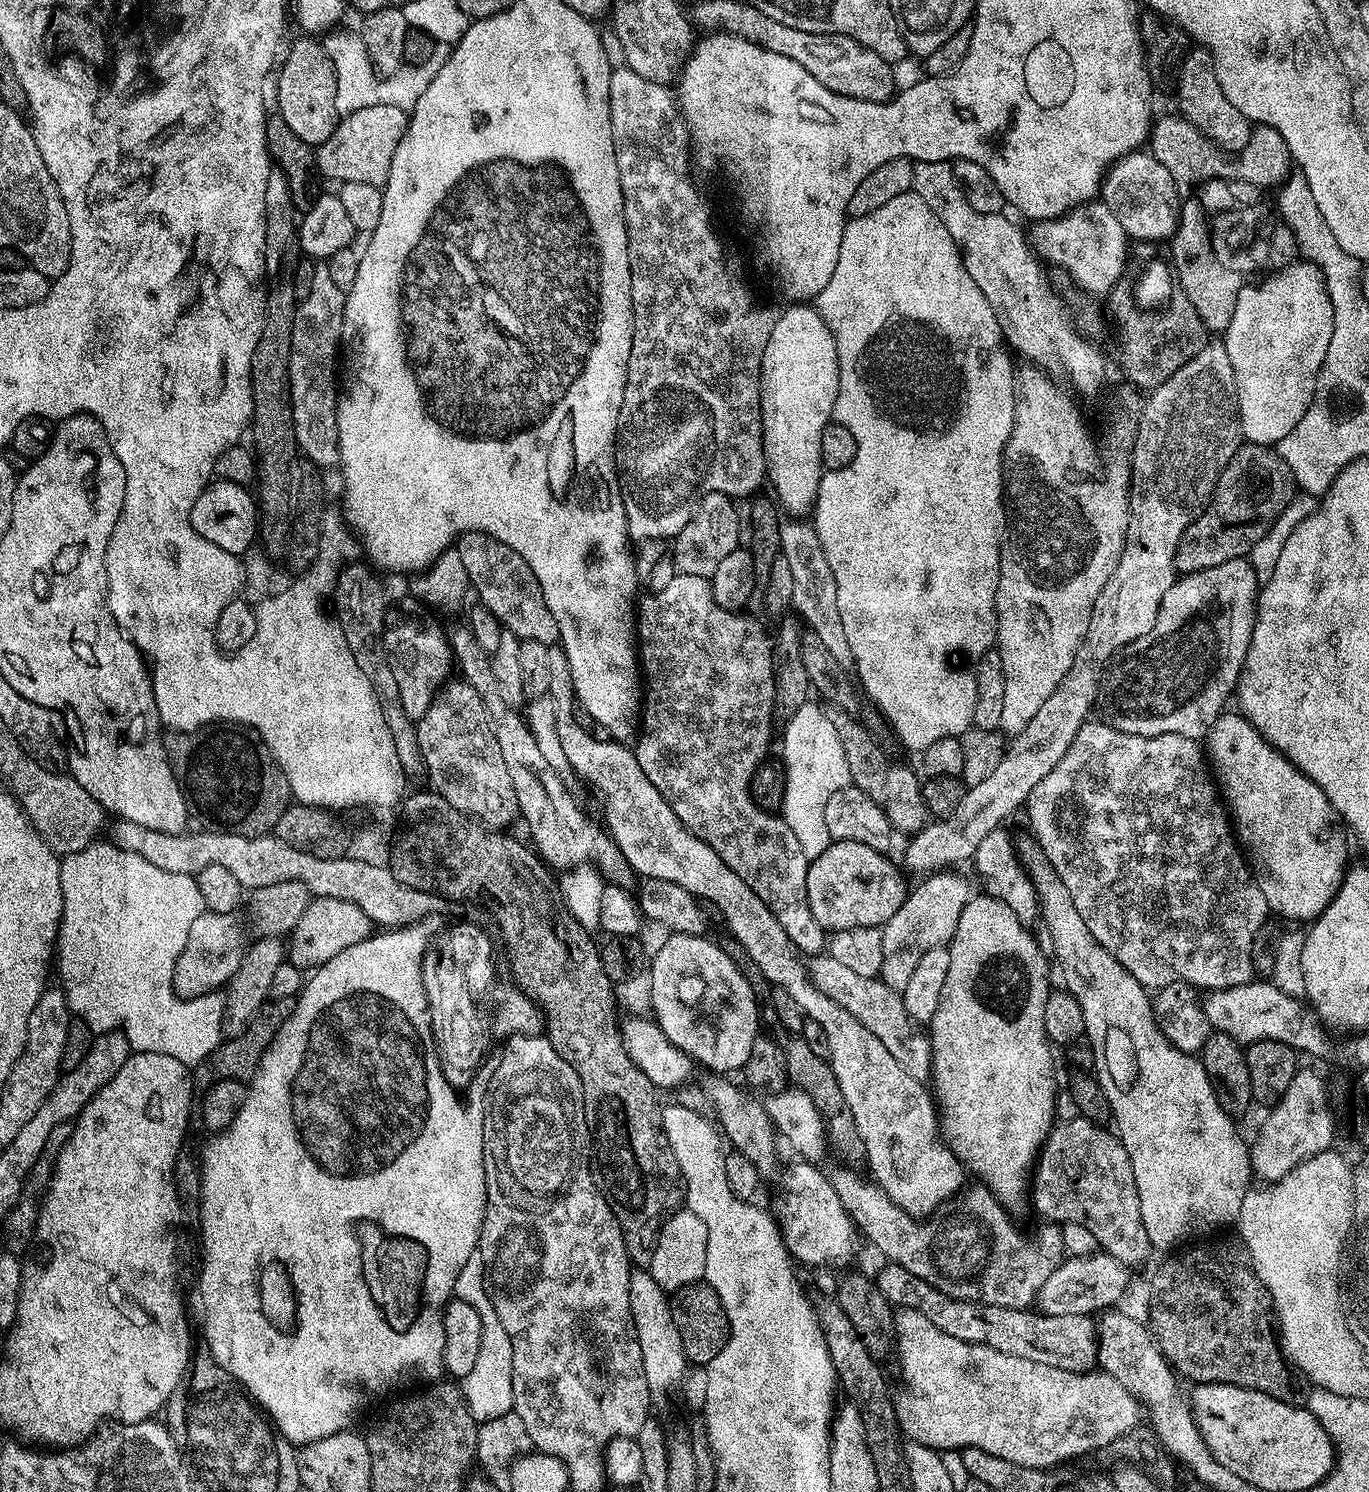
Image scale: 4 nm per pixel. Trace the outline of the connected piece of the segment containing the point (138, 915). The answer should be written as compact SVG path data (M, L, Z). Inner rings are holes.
M105 845L96 848L97 846L89 846L83 848L78 854L70 854L69 856L63 857L58 864L58 900L60 900L64 905L59 905L58 908L58 927L56 930L56 938L54 941L54 972L60 975L59 987L64 993L64 1002L68 1005L68 1011L73 1017L81 1019L83 1023L89 1028L92 1034L99 1034L102 1032L115 1032L117 1029L121 1028L126 1030L126 1035L128 1037L128 1047L132 1052L153 1052L154 1054L166 1054L170 1058L174 1058L178 1062L182 1062L185 1066L195 1066L201 1064L204 1059L206 1059L215 1048L217 1048L222 1043L222 1033L220 1030L220 1017L222 1015L222 1004L219 999L216 998L201 998L199 1000L182 1000L176 994L170 990L166 990L166 985L172 979L172 970L176 965L176 959L178 954L182 952L182 946L186 944L186 934L190 934L190 926L194 923L194 918L198 918L201 912L205 911L204 900L202 894L199 893L199 888L196 885L195 879L193 877L187 876L186 874L170 874L166 870L158 870L158 866L150 866L150 862L146 862L142 858L138 858L130 854L129 852L121 852L119 849L114 849L110 846Z

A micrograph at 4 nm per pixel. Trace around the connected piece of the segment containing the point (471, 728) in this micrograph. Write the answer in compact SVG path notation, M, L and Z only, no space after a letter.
M467 682L449 689L440 700L430 702L426 714L415 725L416 741L420 747L419 759L424 759L428 780L440 791L439 799L453 810L479 822L488 830L504 830L512 819L517 819L520 811L515 800L514 787L510 778L510 764L499 748L492 724L488 720L486 706L482 698Z

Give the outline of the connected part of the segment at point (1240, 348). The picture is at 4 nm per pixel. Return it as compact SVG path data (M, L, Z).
M1284 268L1281 272L1276 272L1273 276L1268 276L1257 288L1245 286L1240 289L1234 314L1230 318L1227 328L1222 333L1222 343L1226 354L1230 360L1230 366L1234 370L1234 382L1236 383L1236 401L1240 407L1240 431L1243 439L1248 444L1263 444L1265 446L1279 445L1280 440L1298 426L1298 422L1306 414L1306 410L1311 408L1320 379L1320 371L1326 358L1326 350L1330 350L1330 338L1334 330L1334 314L1332 313L1332 300L1328 296L1327 287L1323 283L1312 284L1312 276L1308 272L1299 272L1296 268Z

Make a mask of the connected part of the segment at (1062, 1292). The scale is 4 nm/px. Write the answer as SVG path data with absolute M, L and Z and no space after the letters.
M1103 1252L1085 1255L1082 1262L1084 1276L1080 1272L1072 1272L1071 1266L1064 1262L1059 1265L1057 1271L1050 1274L1050 1278L1046 1278L1046 1282L1042 1282L1040 1291L1036 1293L1035 1303L1043 1315L1093 1315L1098 1310L1102 1312L1113 1307L1112 1304L1121 1298L1130 1282L1130 1274L1125 1263Z

